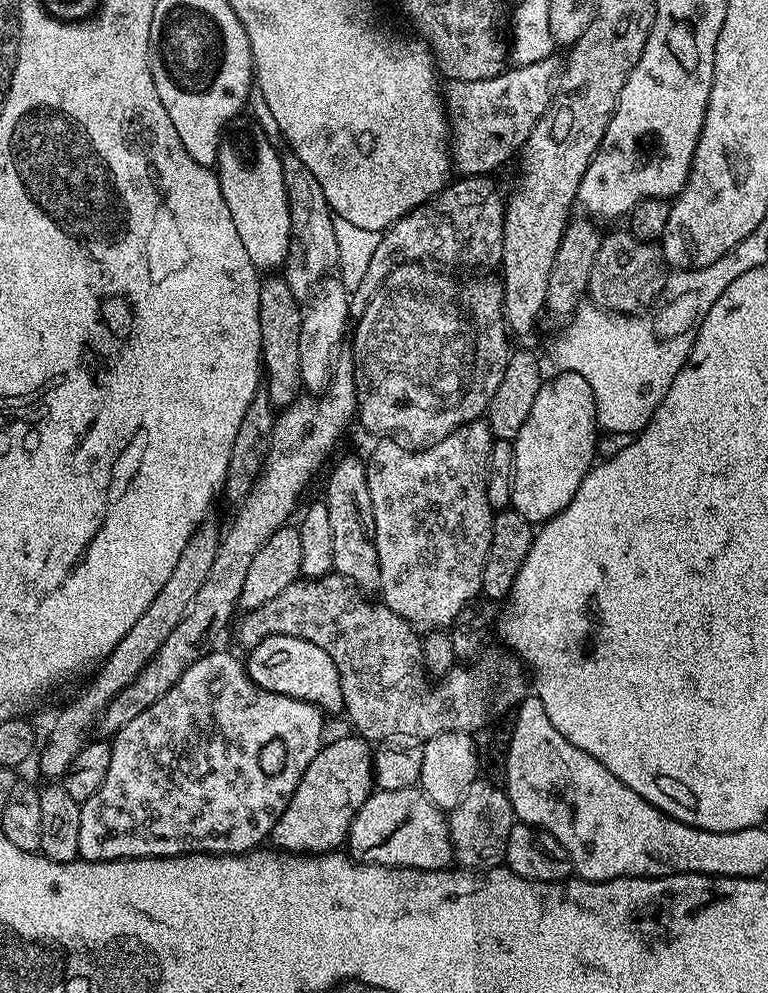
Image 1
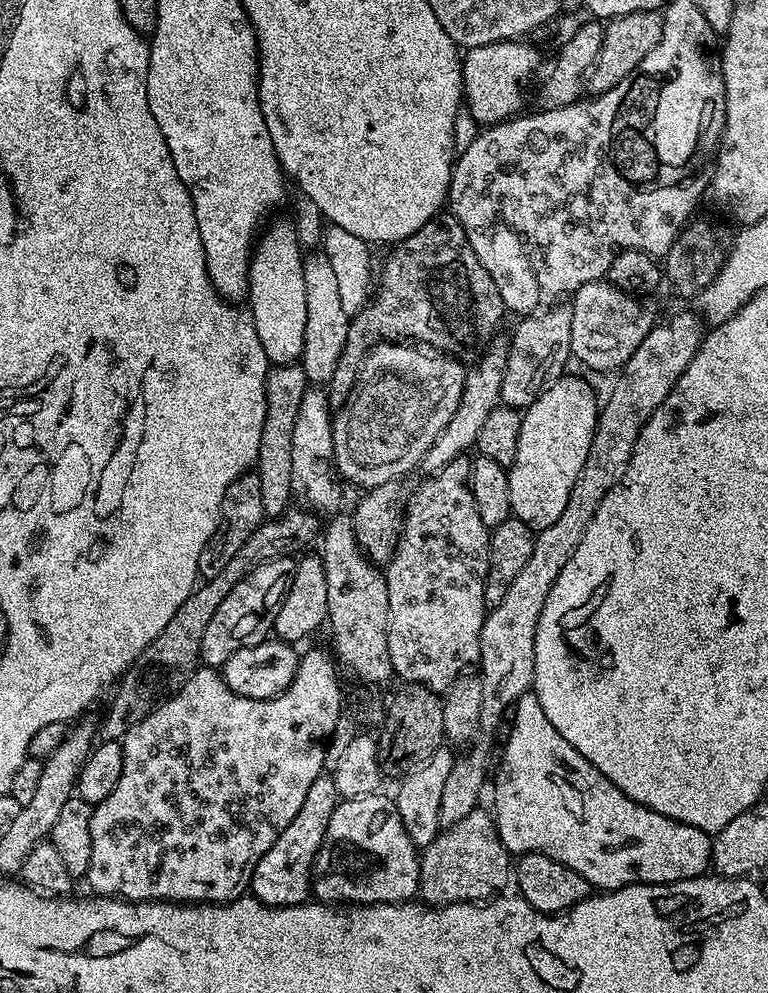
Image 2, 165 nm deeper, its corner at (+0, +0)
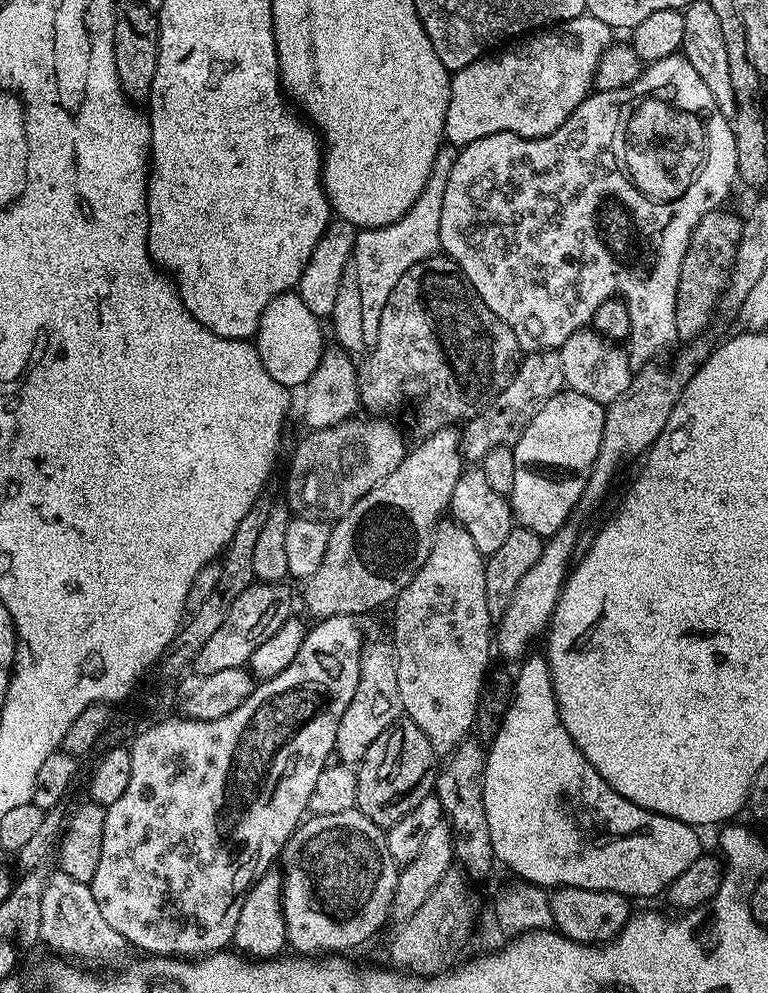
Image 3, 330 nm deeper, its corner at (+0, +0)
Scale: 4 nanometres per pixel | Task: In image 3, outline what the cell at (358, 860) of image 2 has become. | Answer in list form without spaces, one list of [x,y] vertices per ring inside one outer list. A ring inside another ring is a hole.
[[[353,810],[305,819],[285,842],[282,853],[282,910],[288,944],[300,951],[297,953],[347,953],[347,948],[356,948],[359,944],[366,943],[385,921],[389,921],[400,868],[396,860],[390,858],[390,850],[386,846],[387,837],[385,829],[370,822],[366,814]]]

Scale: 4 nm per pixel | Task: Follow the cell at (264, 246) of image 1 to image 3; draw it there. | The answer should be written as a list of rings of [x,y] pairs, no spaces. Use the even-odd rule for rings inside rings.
[[[296,290],[278,294],[268,303],[266,310],[262,310],[254,343],[262,358],[262,366],[266,366],[274,382],[282,382],[282,386],[289,390],[304,388],[314,370],[318,369],[319,360],[326,349],[320,324],[321,317],[306,307],[304,297]]]

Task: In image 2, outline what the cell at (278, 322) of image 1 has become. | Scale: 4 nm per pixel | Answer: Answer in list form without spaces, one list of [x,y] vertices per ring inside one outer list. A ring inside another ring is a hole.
[[[300,362],[269,367],[266,378],[266,418],[262,422],[262,438],[254,465],[256,477],[262,486],[264,515],[268,518],[283,515],[294,500],[290,482],[290,445],[294,421],[298,418],[298,409],[302,407],[302,398],[308,393],[309,387],[309,380]]]

